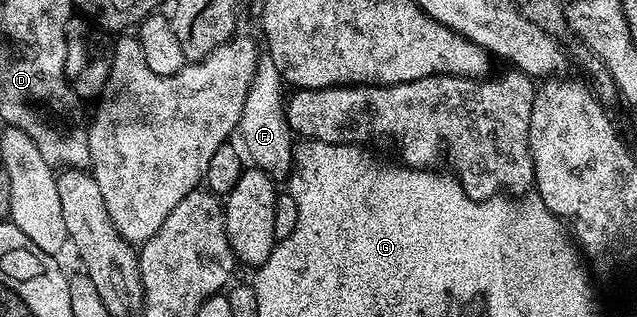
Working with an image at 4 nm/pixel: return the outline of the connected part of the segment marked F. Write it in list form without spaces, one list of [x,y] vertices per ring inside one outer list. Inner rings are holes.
[[[266,51],[260,52],[257,69],[253,81],[246,91],[245,106],[241,113],[241,121],[235,126],[229,142],[237,155],[249,160],[252,166],[266,172],[277,183],[286,182],[290,178],[294,163],[293,132],[287,123],[285,84],[280,77],[280,71]]]

